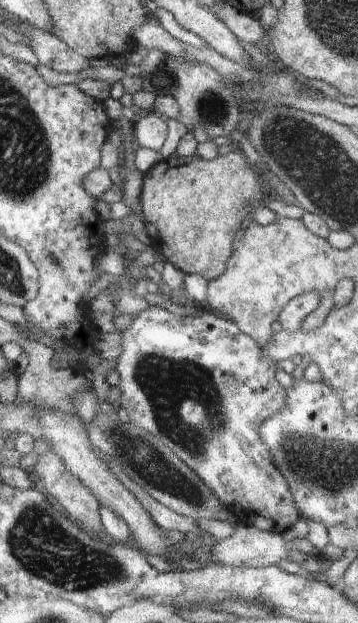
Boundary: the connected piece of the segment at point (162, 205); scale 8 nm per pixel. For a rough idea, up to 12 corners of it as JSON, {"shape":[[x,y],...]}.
{"shape":[[241,150],[163,159],[140,208],[155,251],[221,276],[249,204],[273,195]]}

